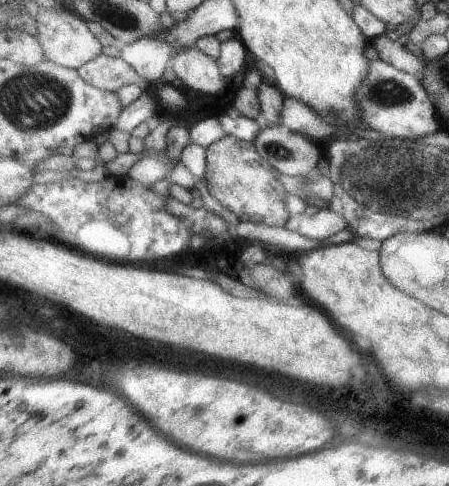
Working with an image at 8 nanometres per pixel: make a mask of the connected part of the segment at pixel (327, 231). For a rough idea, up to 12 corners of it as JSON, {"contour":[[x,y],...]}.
{"contour":[[325,206],[312,216],[291,215],[286,228],[323,240],[347,226],[341,214]]}

